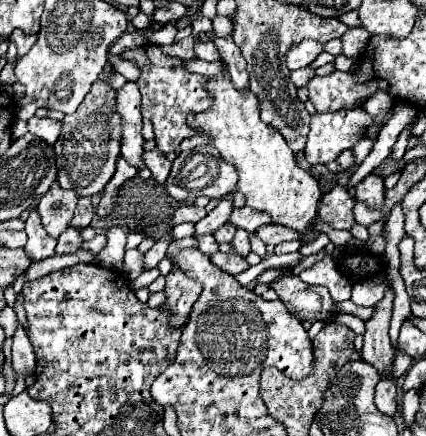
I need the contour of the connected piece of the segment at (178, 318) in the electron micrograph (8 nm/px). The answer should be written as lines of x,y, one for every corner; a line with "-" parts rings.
173,267
171,273
167,275
167,285
165,285
165,307
173,313
173,321
171,325
185,325
189,311
193,307
193,303
197,301
199,293
201,293
201,285
195,285
193,279
189,279
183,269

